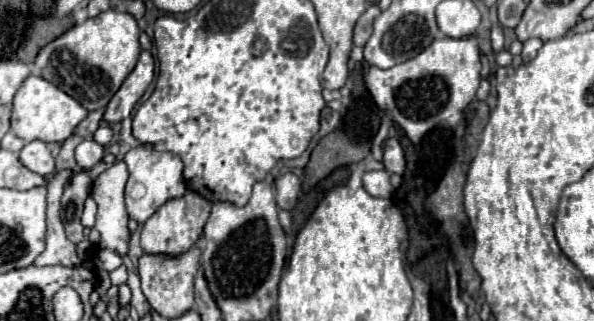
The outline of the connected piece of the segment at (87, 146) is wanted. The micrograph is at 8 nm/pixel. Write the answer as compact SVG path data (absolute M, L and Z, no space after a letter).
M86 139L76 147L76 161L82 169L92 169L96 163L102 161L104 147L94 139Z

